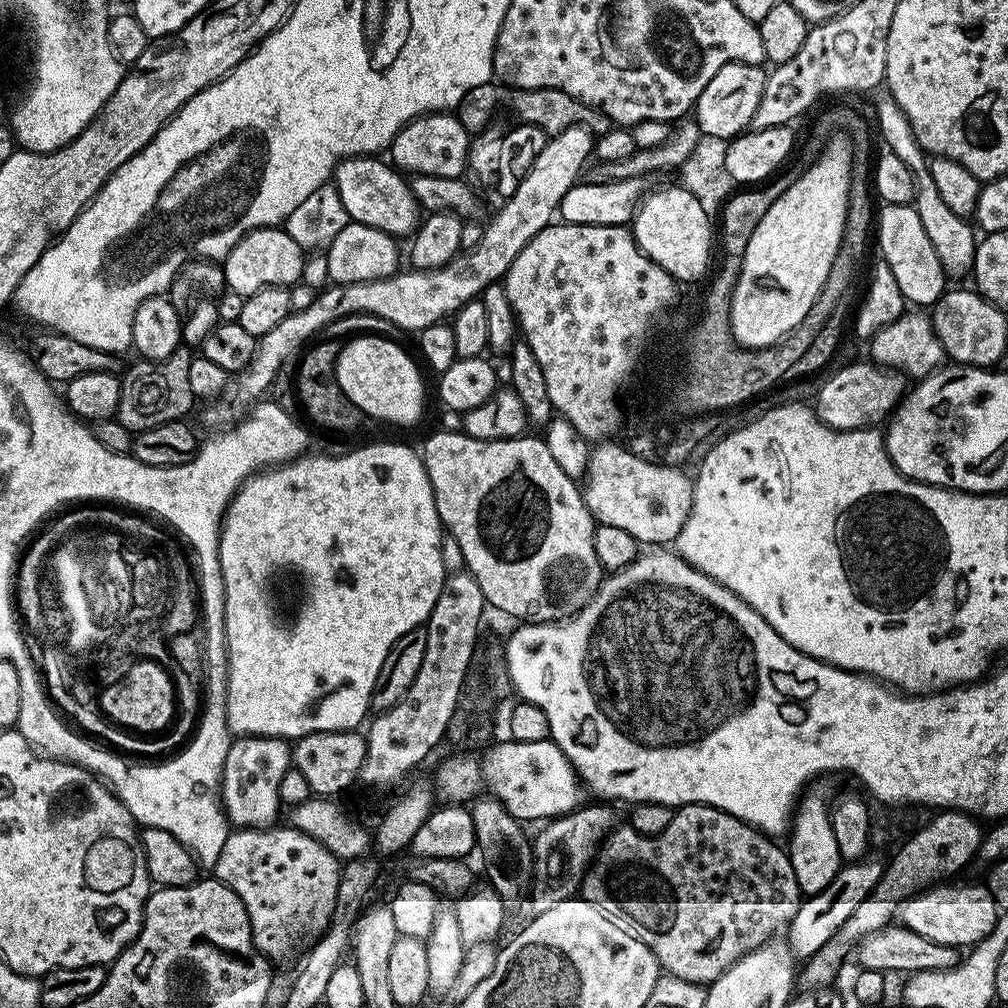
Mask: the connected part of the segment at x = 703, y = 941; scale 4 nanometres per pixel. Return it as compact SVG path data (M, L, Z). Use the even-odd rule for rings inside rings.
M685 804L673 811L670 826L666 826L666 830L662 830L658 836L643 836L631 826L620 827L613 827L612 831L604 837L600 847L596 850L595 863L591 865L590 870L585 871L579 881L578 892L583 899L601 908L615 924L626 929L634 938L638 938L638 942L651 948L654 958L658 958L661 969L667 975L676 976L688 983L701 986L712 984L726 969L737 964L741 956L745 956L747 952L753 952L755 948L761 948L764 943L773 939L779 933L776 931L788 925L799 909L802 893L792 865L792 857L781 845L780 848L776 845L777 841L773 837L761 832L759 828L752 827L745 820L734 818L729 812L711 808L708 804Z

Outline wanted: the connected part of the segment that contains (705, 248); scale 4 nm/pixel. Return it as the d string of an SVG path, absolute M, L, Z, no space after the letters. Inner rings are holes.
M681 186L651 192L641 199L630 221L630 231L636 245L677 282L700 280L704 275L707 277L712 240L714 244L714 224L705 210L702 210L698 198Z

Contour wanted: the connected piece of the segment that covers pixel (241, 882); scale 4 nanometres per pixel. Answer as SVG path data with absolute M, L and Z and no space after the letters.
M291 826L280 827L238 828L229 831L226 846L222 846L222 854L218 854L214 869L215 879L230 886L230 890L242 898L242 906L246 906L246 914L250 918L254 946L257 952L269 958L286 955L292 939L302 935L307 928L321 927L326 916L325 909L331 910L335 905L342 867L336 855L314 842L314 838Z

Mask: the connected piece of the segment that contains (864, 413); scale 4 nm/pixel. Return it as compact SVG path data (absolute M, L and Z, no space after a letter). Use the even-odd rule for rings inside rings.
M865 362L865 364L848 364L836 373L829 375L825 384L814 399L814 411L828 428L837 428L839 432L849 432L855 428L871 428L885 423L895 412L897 404L906 395L905 377L899 371L891 368L881 368L879 364Z

